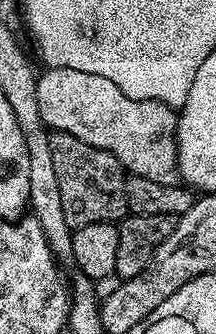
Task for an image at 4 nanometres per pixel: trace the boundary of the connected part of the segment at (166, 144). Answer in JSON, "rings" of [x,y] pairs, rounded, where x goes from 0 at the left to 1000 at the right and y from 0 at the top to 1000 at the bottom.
{"rings":[[[231,201],[171,225],[181,341],[231,395],[287,392],[477,446],[556,482],[597,524],[681,530],[681,542],[736,542],[736,554],[824,557],[819,518],[819,350],[824,335],[736,302],[644,302],[588,290],[532,243],[458,231],[458,219],[366,219],[366,207]]]}

